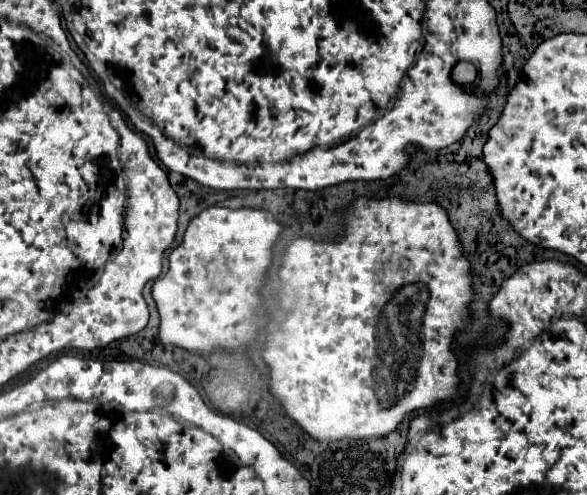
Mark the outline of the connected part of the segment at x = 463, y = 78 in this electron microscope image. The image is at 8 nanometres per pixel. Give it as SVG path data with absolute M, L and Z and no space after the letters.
M460 61L460 63L456 63L456 67L452 69L452 79L454 79L458 85L474 83L474 79L476 79L474 65L468 63L468 61Z

